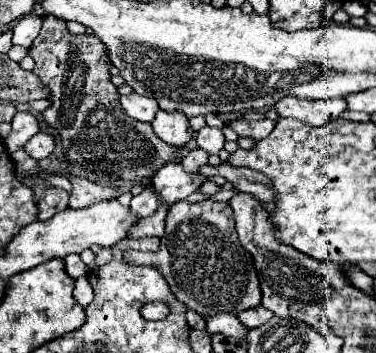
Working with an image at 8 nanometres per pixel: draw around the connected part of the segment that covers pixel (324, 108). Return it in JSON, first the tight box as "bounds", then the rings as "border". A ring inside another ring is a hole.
{"bounds":[275,97,347,127],"border":[[[283,97],[275,105],[275,111],[279,117],[291,117],[311,127],[321,127],[323,123],[337,119],[345,111],[345,107],[347,107],[345,99],[309,101],[309,99],[299,99],[299,97]]]}

